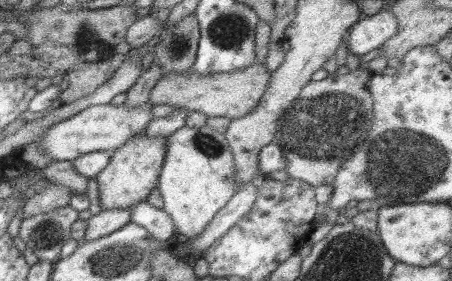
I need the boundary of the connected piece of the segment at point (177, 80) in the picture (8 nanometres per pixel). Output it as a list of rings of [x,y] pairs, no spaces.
[[[259,63],[231,73],[198,74],[190,70],[171,72],[156,81],[150,89],[148,100],[155,105],[177,105],[188,111],[198,111],[206,117],[228,117],[234,120],[243,117],[257,105],[269,78],[270,72],[264,64]]]

